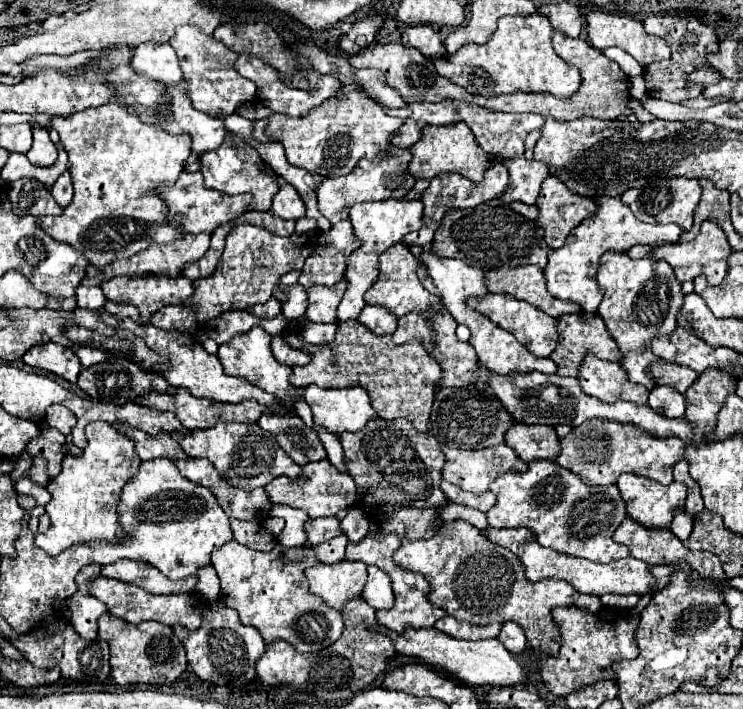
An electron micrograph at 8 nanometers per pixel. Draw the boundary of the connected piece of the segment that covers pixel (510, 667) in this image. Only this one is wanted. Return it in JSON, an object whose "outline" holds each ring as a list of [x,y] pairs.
{"outline":[[[376,625],[378,631],[386,633],[392,641],[394,641],[394,649],[402,655],[408,657],[418,657],[424,663],[436,667],[438,671],[448,673],[450,677],[478,687],[478,685],[500,685],[500,687],[510,687],[510,685],[518,685],[526,679],[522,667],[516,663],[516,659],[508,653],[506,647],[502,647],[502,643],[498,639],[486,639],[486,641],[464,641],[464,639],[456,639],[450,637],[434,627],[426,627],[426,629],[414,629],[408,627],[402,635],[384,629],[382,625]]]}

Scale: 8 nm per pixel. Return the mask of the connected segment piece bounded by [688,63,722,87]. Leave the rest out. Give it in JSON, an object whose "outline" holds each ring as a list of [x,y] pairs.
{"outline":[[[706,63],[706,67],[698,67],[698,71],[694,71],[694,75],[690,73],[690,77],[688,77],[690,83],[698,83],[702,87],[708,87],[710,83],[716,83],[720,79],[722,79],[722,73],[714,71],[708,63]]]}

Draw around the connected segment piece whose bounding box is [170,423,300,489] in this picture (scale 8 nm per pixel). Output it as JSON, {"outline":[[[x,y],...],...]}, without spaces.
{"outline":[[[218,423],[216,427],[210,429],[194,429],[188,435],[178,435],[178,433],[170,433],[172,437],[176,435],[178,443],[182,445],[184,453],[188,457],[206,457],[216,469],[218,473],[234,487],[238,489],[256,489],[256,487],[264,487],[268,485],[274,477],[278,475],[286,475],[290,479],[300,475],[300,467],[282,451],[282,447],[276,443],[274,435],[270,435],[268,431],[262,431],[256,423]]]}

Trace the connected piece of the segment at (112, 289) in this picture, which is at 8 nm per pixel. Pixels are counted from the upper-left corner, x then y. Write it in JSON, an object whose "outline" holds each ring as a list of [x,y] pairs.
{"outline":[[[146,275],[146,277],[116,277],[100,285],[106,299],[118,303],[132,303],[140,309],[144,323],[160,309],[162,305],[180,305],[194,293],[192,281],[184,275],[178,279],[166,279],[164,275]]]}

